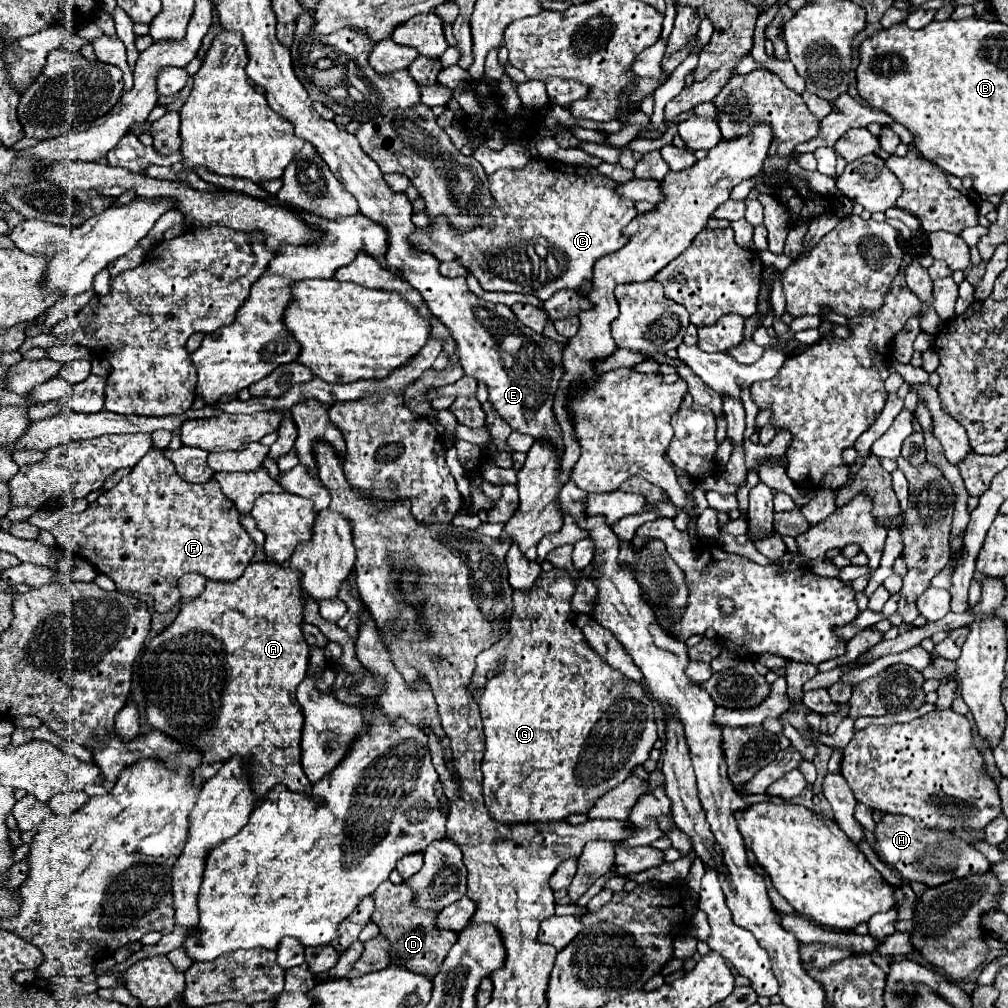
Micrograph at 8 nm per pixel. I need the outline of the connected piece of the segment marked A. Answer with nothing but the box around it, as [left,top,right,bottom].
[138,563,312,805]

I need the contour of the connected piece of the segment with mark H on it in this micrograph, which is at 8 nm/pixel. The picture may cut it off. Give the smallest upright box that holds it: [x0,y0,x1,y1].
[874,815,990,887]

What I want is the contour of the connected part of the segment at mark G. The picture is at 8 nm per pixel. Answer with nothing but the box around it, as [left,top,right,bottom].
[466,569,658,823]

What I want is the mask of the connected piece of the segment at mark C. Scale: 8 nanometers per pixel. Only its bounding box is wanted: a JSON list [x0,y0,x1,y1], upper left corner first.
[412,157,638,301]

